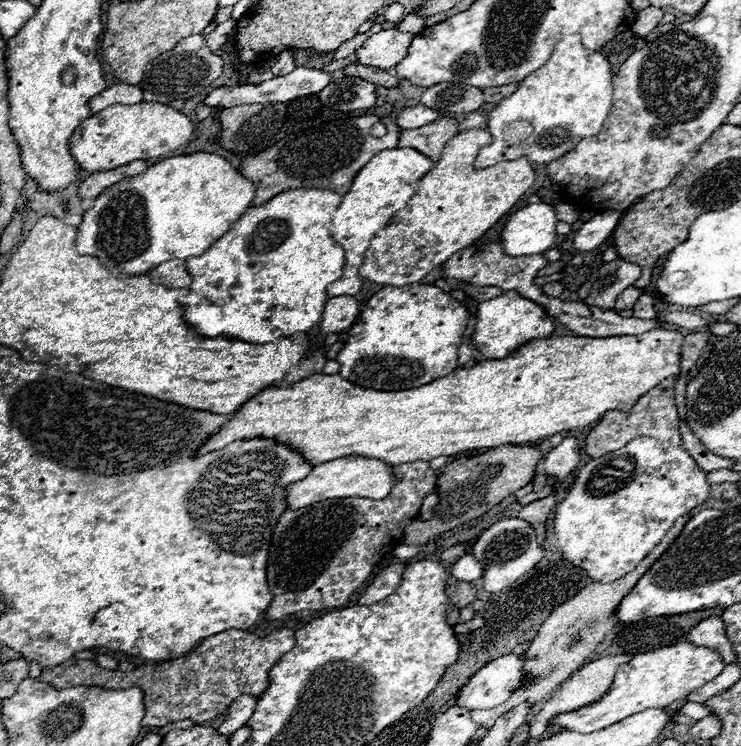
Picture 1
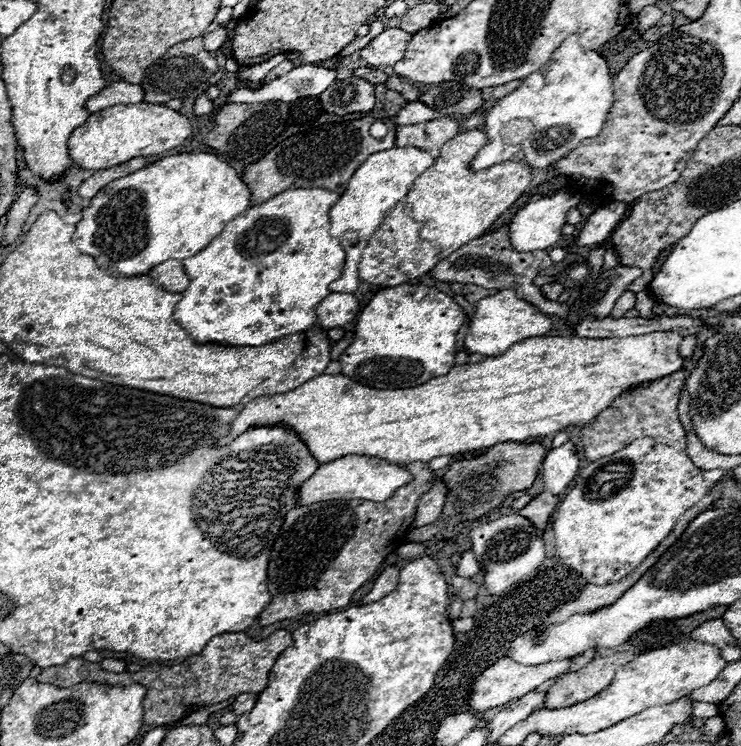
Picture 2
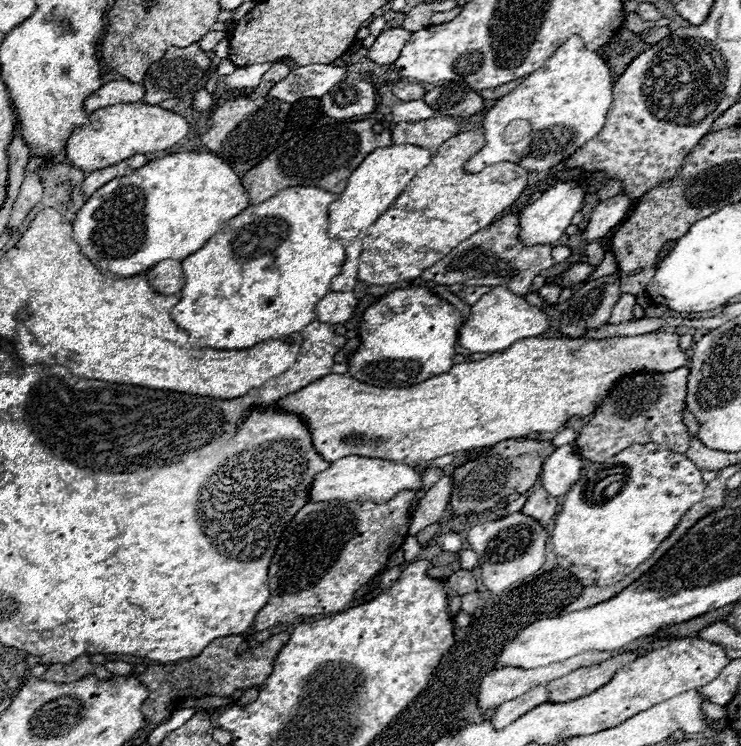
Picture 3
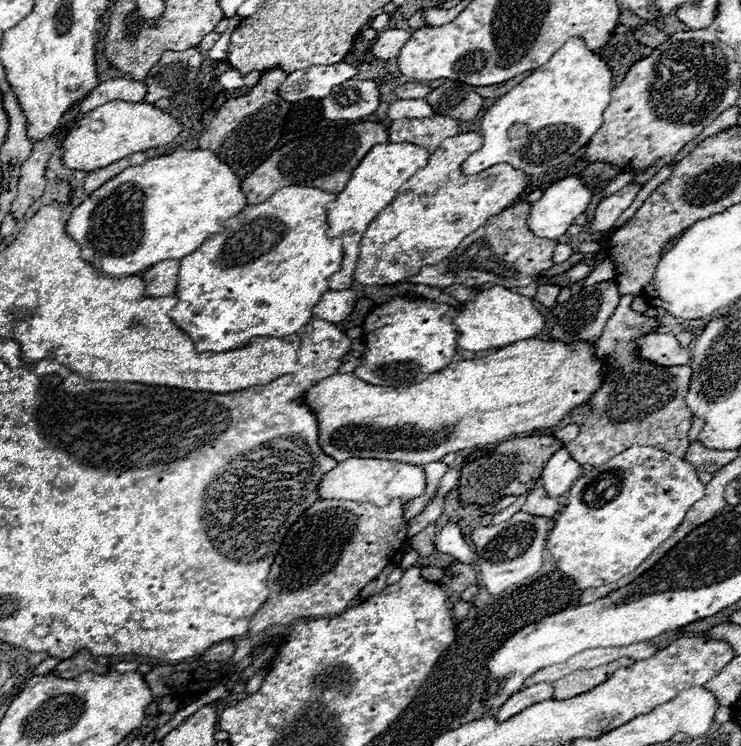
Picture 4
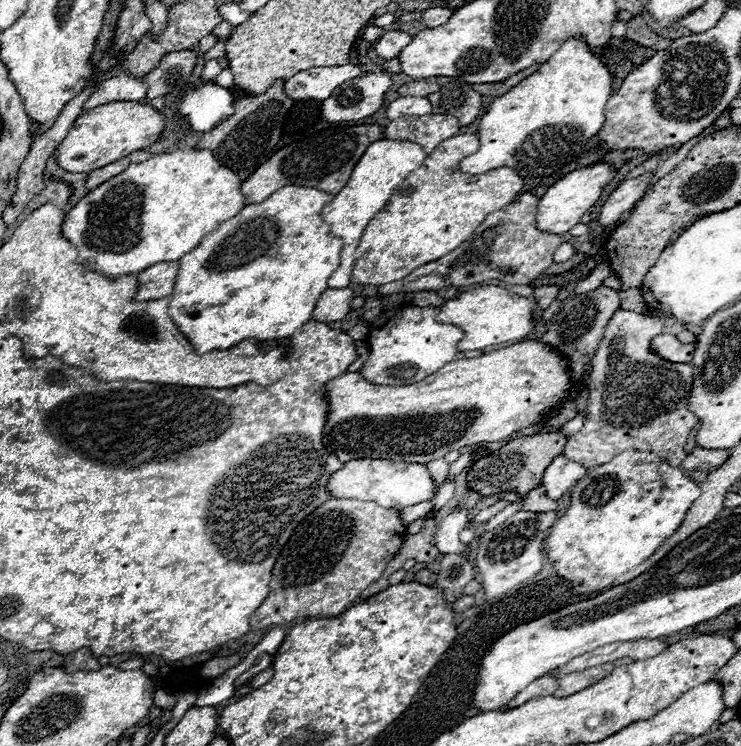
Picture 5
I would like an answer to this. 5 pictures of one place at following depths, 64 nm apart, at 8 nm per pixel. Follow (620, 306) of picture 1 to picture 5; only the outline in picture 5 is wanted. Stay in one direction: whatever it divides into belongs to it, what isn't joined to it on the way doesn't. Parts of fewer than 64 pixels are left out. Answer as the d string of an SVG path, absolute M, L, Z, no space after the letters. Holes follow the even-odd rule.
M616 310L610 318L586 378L590 396L586 400L584 428L570 436L564 448L568 460L596 468L628 448L656 452L672 466L686 458L684 444L698 424L698 418L688 410L692 364L672 364L650 350L652 338L662 332L664 322L658 316Z

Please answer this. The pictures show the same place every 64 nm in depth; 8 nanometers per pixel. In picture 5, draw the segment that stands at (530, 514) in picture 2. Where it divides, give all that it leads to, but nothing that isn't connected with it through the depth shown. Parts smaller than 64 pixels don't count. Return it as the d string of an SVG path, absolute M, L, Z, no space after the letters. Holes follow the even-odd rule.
M542 486L530 490L524 496L524 504L522 504L522 510L526 510L526 512L552 512L556 508L558 508L558 504L546 496L546 490Z

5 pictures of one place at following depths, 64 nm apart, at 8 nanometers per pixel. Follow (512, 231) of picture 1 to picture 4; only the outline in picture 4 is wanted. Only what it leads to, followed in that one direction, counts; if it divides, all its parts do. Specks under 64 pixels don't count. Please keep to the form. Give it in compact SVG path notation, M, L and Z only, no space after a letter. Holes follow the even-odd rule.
M572 174L572 176L558 180L556 184L552 184L550 188L544 190L544 194L538 202L534 202L534 206L530 210L532 232L540 238L560 238L574 224L576 216L584 214L592 196L594 196L594 190L588 184L584 184L584 180L578 174Z

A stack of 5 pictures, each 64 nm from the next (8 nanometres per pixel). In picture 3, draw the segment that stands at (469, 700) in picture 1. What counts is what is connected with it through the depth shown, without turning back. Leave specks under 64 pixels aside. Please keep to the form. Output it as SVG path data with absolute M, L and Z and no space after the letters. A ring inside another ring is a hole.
M588 650L588 652L584 652L584 654L578 654L578 656L572 656L572 658L564 660L564 662L560 662L560 664L542 666L542 668L536 668L536 670L520 670L520 668L492 670L490 674L484 676L484 682L480 684L480 698L478 698L480 708L482 708L482 710L486 710L486 708L498 708L498 706L500 706L502 702L506 702L508 698L516 698L516 696L528 692L532 686L548 684L548 682L552 682L552 680L556 680L556 678L562 678L562 676L566 676L566 674L578 670L578 668L584 668L584 666L600 664L600 662L604 662L604 660L608 660L608 658L616 656L616 654L620 654L620 652L624 652L624 650L612 650L612 652L606 652L606 650L604 650L604 652L602 652L602 650Z

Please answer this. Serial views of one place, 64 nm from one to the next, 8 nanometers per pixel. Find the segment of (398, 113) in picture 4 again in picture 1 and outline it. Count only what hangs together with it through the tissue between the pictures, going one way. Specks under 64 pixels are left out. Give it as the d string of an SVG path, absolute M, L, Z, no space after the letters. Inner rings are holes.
M422 104L418 106L410 106L410 108L404 108L398 118L396 118L396 124L400 128L416 128L416 126L424 126L428 122L434 122L438 118L438 112L434 112L432 108L426 108Z

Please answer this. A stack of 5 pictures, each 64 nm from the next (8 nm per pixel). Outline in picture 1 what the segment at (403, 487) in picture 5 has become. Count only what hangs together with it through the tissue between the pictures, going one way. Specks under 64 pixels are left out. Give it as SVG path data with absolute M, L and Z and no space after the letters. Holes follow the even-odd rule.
M346 456L336 458L324 464L318 464L312 468L312 474L308 478L294 482L286 488L288 492L288 506L292 510L310 506L320 500L332 500L332 498L370 498L370 500L382 500L390 494L392 486L396 484L396 476L392 474L392 466L376 460L376 458L360 458L360 456Z

